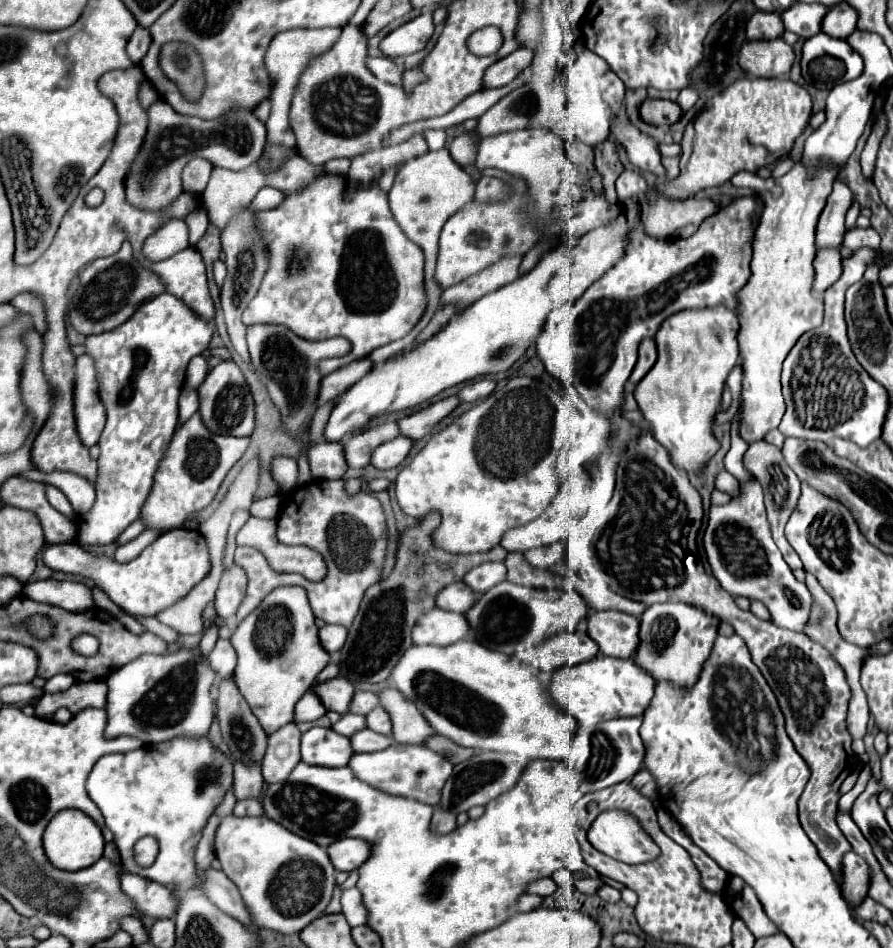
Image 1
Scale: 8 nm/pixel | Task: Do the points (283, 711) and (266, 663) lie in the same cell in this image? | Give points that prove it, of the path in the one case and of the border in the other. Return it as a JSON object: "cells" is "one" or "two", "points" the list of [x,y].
{"cells":"one","points":[[276,687]]}

